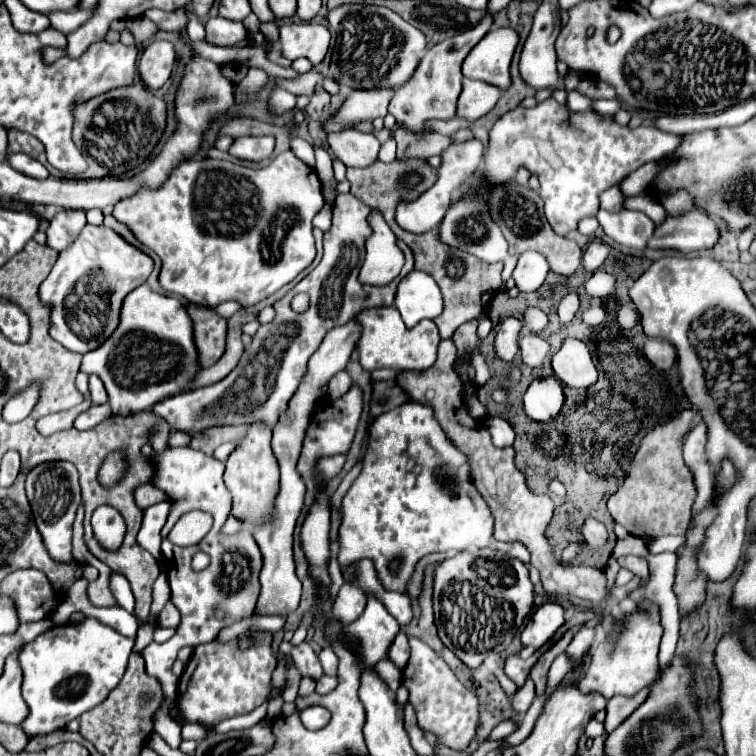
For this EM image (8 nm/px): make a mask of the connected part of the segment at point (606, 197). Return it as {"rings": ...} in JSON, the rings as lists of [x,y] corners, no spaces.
{"rings":[[[613,185],[601,193],[601,209],[609,211],[609,213],[619,213],[625,209],[625,199],[627,197],[623,195],[621,187]]]}

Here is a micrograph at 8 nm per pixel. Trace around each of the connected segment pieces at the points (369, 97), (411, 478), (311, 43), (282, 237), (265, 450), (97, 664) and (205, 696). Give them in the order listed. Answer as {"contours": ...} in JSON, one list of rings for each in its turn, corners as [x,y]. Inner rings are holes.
{"contours":[[[[387,87],[351,91],[347,95],[343,107],[339,109],[339,113],[327,121],[327,131],[337,133],[363,119],[385,117],[393,93],[395,93],[395,89],[387,89]]],[[[407,401],[397,409],[379,415],[369,427],[369,445],[361,475],[353,481],[341,501],[343,523],[339,529],[339,555],[341,567],[355,559],[369,557],[375,563],[379,579],[391,591],[405,593],[407,577],[413,573],[415,563],[433,551],[465,551],[469,547],[489,547],[493,537],[491,513],[469,481],[467,459],[461,451],[451,447],[443,435],[433,409],[415,401]],[[399,559],[399,569],[391,571],[391,563]]],[[[289,23],[283,25],[279,45],[283,57],[295,61],[307,57],[313,65],[319,65],[329,49],[329,29],[321,23]]],[[[285,151],[285,153],[277,155],[263,169],[249,169],[249,167],[235,165],[231,161],[219,161],[219,159],[189,159],[187,163],[181,163],[181,167],[177,167],[169,175],[167,183],[161,189],[157,189],[157,191],[139,191],[137,195],[119,201],[113,209],[113,215],[115,215],[115,219],[127,223],[131,227],[131,231],[135,233],[135,237],[161,257],[163,267],[161,267],[159,283],[165,291],[177,293],[177,295],[185,297],[187,301],[191,301],[195,305],[201,305],[201,307],[215,307],[223,301],[237,301],[237,303],[241,303],[241,307],[251,307],[251,305],[259,303],[261,299],[267,299],[269,295],[273,295],[275,291],[285,287],[287,283],[291,283],[303,269],[307,269],[311,265],[311,261],[315,259],[315,241],[313,241],[313,233],[311,233],[311,229],[313,229],[311,219],[321,211],[323,205],[325,205],[325,201],[323,201],[323,195],[321,195],[321,183],[317,179],[315,169],[307,167],[291,151]]],[[[253,423],[245,433],[245,437],[235,447],[235,451],[229,455],[227,467],[225,467],[223,481],[233,495],[231,513],[245,519],[251,525],[257,525],[271,515],[273,499],[279,485],[279,467],[275,463],[269,441],[271,441],[271,427],[267,423]]],[[[87,617],[81,623],[51,627],[27,643],[19,653],[19,665],[23,671],[21,693],[29,705],[29,717],[23,723],[23,731],[27,731],[29,737],[53,733],[63,729],[53,727],[53,719],[59,717],[71,721],[103,703],[109,691],[121,681],[133,645],[133,637],[125,637],[93,617]]],[[[255,631],[249,637],[253,639],[253,645],[249,649],[239,647],[241,635],[225,643],[213,639],[211,643],[195,647],[193,657],[189,659],[179,679],[179,693],[177,693],[177,707],[189,723],[199,721],[199,723],[217,725],[229,717],[251,713],[269,697],[273,689],[271,677],[273,671],[277,669],[277,657],[271,649],[273,633]]]]}

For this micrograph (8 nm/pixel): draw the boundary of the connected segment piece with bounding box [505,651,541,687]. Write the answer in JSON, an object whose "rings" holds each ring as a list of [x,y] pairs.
{"rings":[[[537,651],[533,657],[529,657],[529,659],[521,659],[519,655],[511,655],[511,657],[507,657],[507,661],[505,661],[505,675],[517,685],[517,687],[523,687],[523,683],[527,681],[527,677],[529,677],[529,669],[531,669],[531,665],[537,661],[537,657],[539,657],[541,653]]]}

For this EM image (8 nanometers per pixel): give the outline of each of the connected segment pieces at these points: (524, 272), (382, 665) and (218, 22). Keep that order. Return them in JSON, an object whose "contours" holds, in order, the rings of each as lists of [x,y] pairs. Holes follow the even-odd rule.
{"contours":[[[[525,251],[519,255],[519,261],[513,271],[513,281],[519,291],[535,291],[545,281],[549,272],[547,259],[537,251]]],[[[381,659],[375,665],[375,671],[385,681],[385,685],[391,687],[391,691],[397,691],[399,689],[399,685],[401,685],[401,671],[389,659]]],[[[215,17],[209,19],[205,23],[205,41],[211,45],[219,45],[219,47],[233,47],[239,41],[247,39],[247,29],[243,27],[243,23],[237,21],[227,21],[223,17]],[[221,41],[229,41],[229,43],[221,43]]]]}

